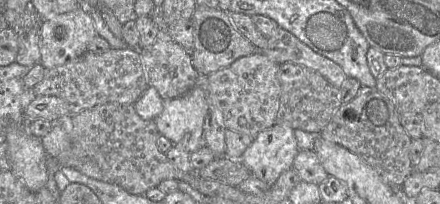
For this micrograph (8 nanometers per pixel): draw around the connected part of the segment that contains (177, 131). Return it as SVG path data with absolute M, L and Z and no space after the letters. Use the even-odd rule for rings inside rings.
M197 84L183 96L164 100L164 109L155 123L159 133L173 145L192 153L206 145L203 126L207 113L205 87Z

